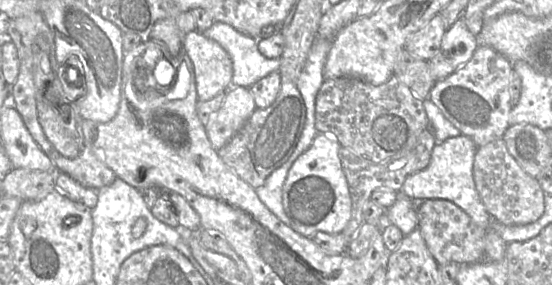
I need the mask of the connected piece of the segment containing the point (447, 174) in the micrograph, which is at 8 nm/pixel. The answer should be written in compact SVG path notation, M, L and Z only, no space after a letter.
M463 135L452 137L435 144L428 166L404 181L401 192L413 200L444 199L462 209L472 221L486 230L485 253L483 260L498 262L504 259L507 243L492 228L490 215L476 189L473 178L473 163L478 146Z

